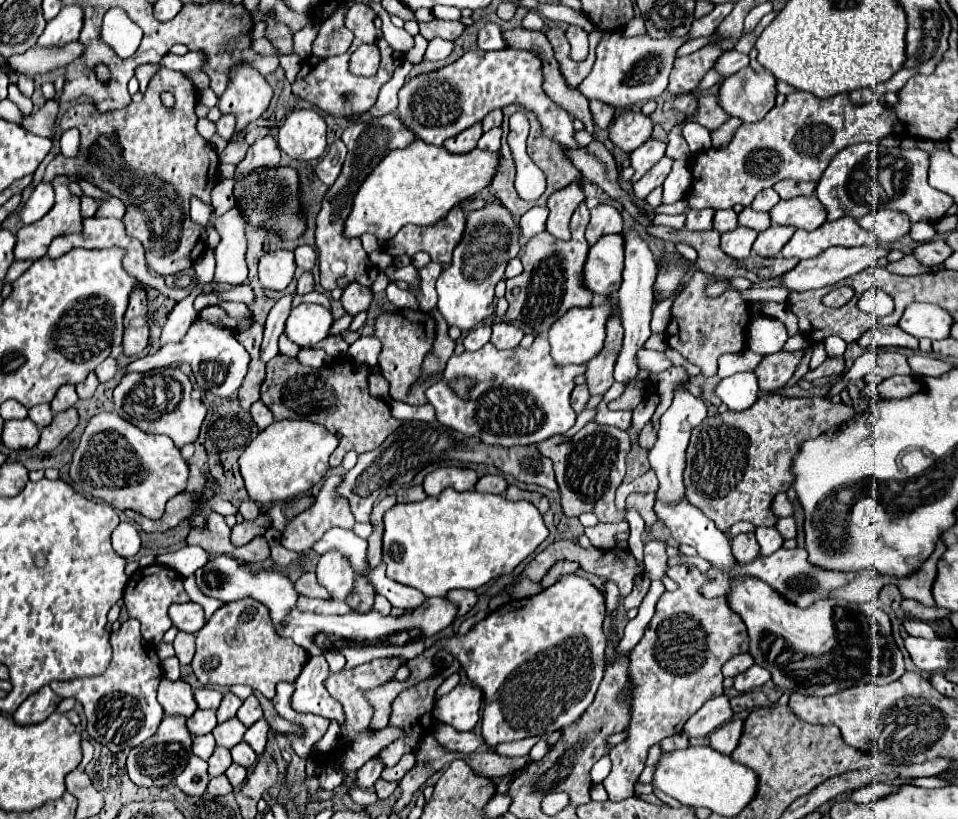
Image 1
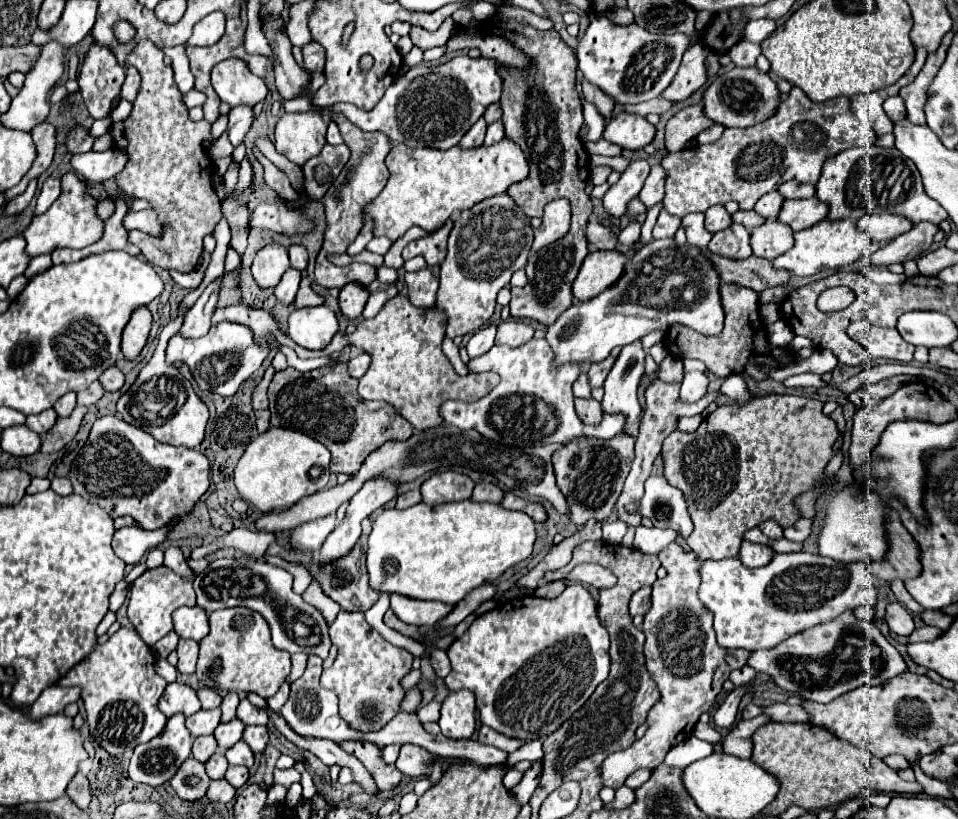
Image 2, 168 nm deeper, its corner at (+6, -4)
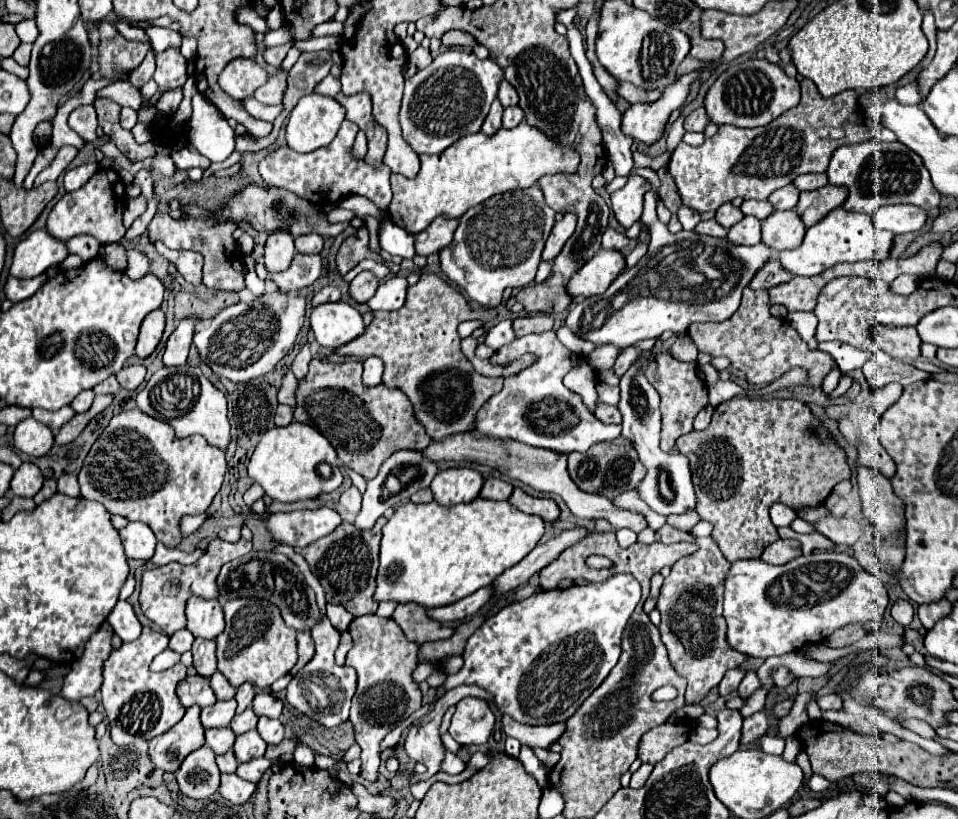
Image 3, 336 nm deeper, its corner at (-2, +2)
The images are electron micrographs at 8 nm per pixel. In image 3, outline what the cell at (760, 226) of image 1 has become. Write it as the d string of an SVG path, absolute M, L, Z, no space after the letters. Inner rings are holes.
M747 200L747 202L741 204L741 212L743 212L743 214L751 214L751 216L755 216L755 218L759 218L759 220L765 220L765 218L773 212L773 206L771 206L767 200L761 200L761 202L757 202L757 200Z

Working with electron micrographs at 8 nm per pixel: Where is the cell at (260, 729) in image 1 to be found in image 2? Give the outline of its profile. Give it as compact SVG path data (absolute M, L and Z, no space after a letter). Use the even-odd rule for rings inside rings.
M247 726L243 732L243 740L249 744L253 752L263 752L269 742L267 726Z

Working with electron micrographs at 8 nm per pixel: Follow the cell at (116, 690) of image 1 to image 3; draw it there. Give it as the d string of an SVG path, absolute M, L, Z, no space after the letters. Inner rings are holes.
M145 626L141 636L133 642L123 642L119 648L113 648L103 666L103 708L109 718L111 738L117 746L133 744L133 736L143 740L151 740L169 728L173 728L185 714L183 706L177 700L175 686L185 678L185 666L173 666L163 672L151 672L151 660L167 648L169 636L163 632L155 632Z

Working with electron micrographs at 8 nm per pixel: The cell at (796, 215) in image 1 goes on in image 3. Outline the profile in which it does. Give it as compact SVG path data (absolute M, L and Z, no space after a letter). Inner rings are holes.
M827 184L821 190L801 192L795 212L799 214L799 218L803 220L805 226L813 226L821 218L825 218L831 210L839 208L845 202L845 198L847 198L845 188L837 188L837 186Z

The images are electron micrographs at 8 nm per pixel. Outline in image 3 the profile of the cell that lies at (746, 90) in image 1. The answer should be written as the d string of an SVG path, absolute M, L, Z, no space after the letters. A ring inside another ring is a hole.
M745 60L727 68L707 90L705 110L715 124L733 124L741 128L765 126L785 110L797 106L799 82L789 78L781 66L767 60Z

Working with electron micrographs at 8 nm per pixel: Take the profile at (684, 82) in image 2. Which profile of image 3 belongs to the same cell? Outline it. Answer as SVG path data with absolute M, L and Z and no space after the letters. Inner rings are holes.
M703 68L703 72L695 72L695 74L683 74L681 78L677 78L673 84L669 84L665 88L665 94L653 102L653 104L633 104L625 114L623 114L623 122L621 122L621 130L625 136L637 140L637 142L645 142L645 144L655 144L663 132L665 132L665 122L669 118L669 114L675 108L681 108L689 96L689 86L695 80L705 82L715 68Z

